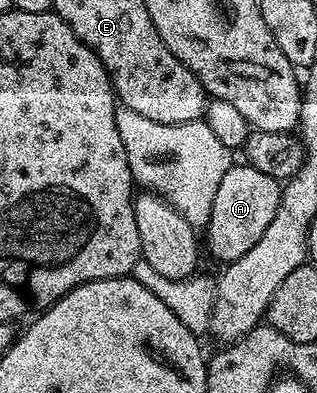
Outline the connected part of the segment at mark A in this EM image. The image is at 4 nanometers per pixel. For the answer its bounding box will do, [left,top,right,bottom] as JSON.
[206,162,282,262]

